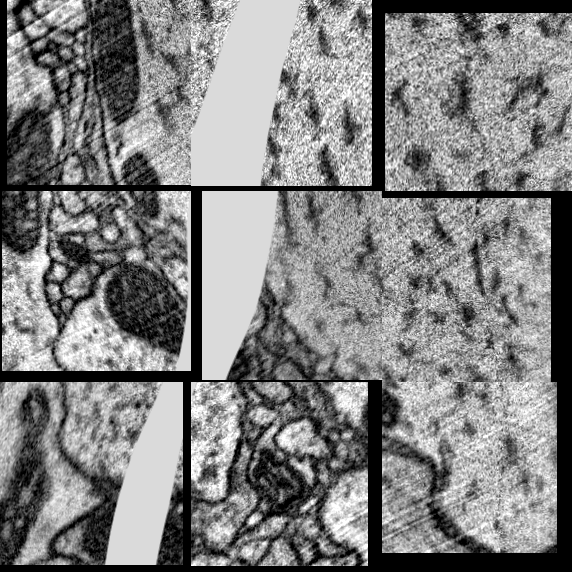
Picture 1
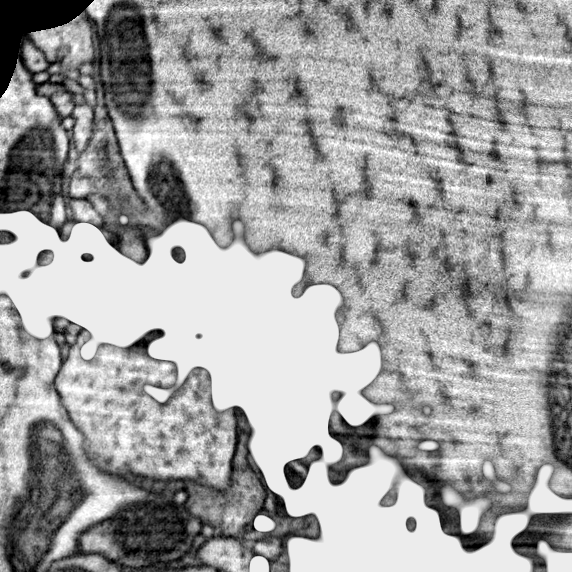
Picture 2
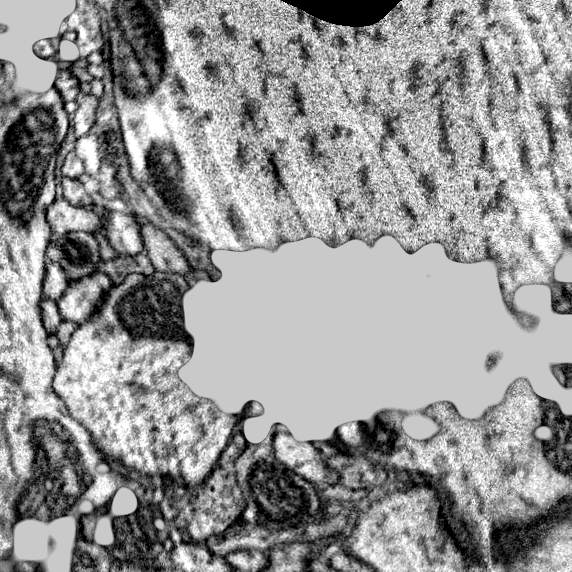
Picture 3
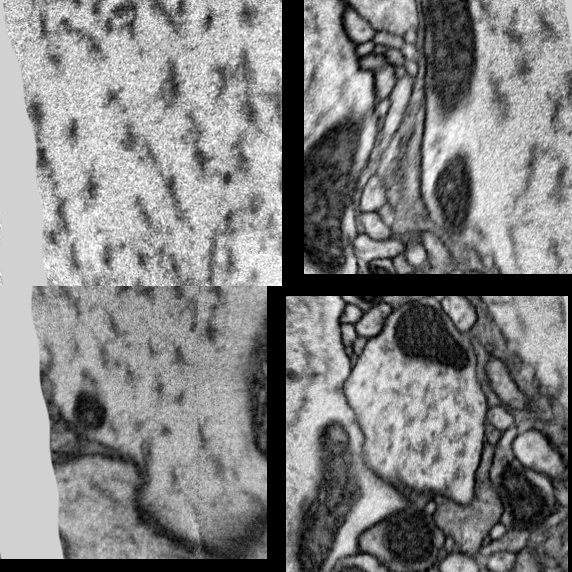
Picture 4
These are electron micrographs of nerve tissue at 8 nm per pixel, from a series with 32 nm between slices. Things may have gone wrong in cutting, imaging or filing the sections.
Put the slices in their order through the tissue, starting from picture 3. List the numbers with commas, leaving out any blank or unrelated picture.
3, 2, 4, 1

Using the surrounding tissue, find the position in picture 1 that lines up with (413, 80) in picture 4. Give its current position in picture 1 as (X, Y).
(87, 80)

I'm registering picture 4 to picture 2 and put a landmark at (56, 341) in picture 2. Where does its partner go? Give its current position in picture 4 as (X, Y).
(344, 351)

